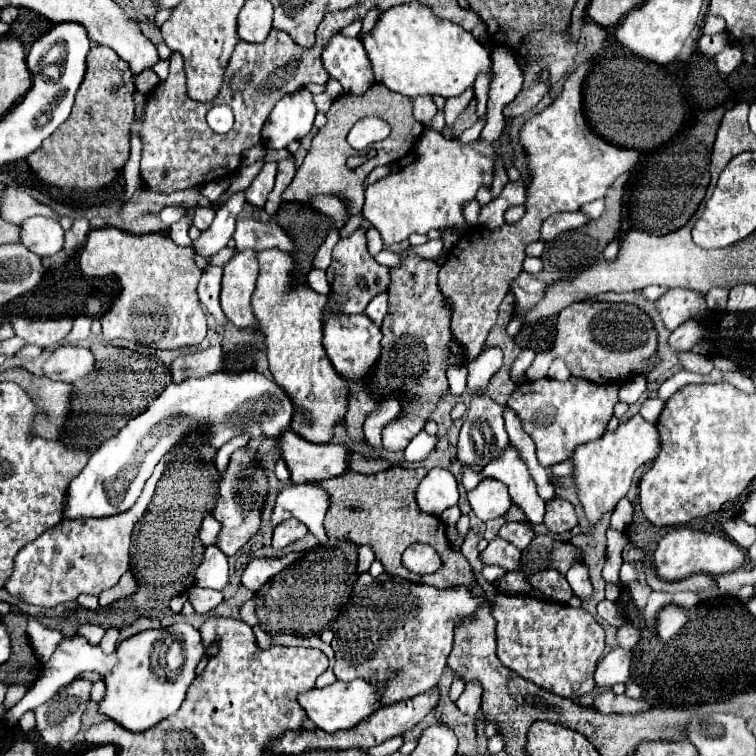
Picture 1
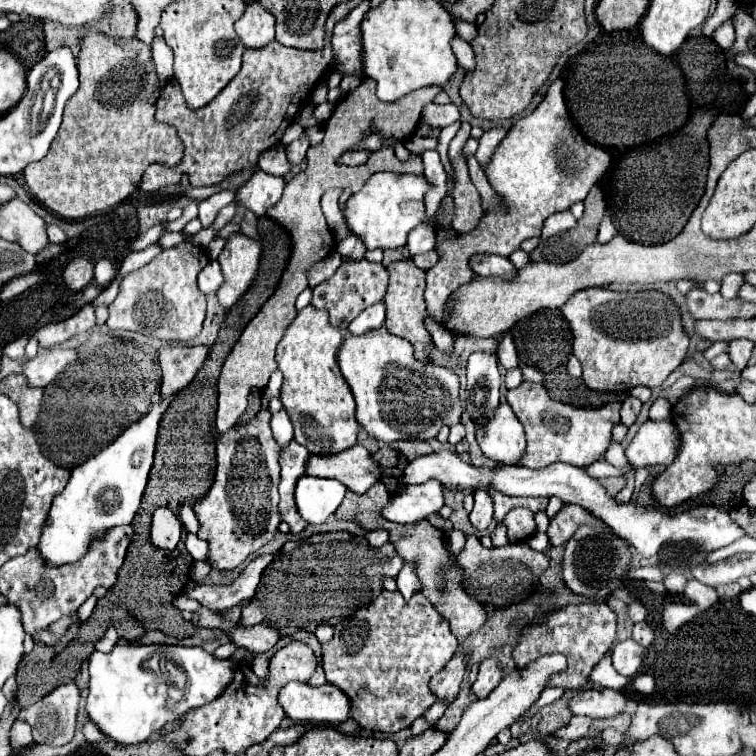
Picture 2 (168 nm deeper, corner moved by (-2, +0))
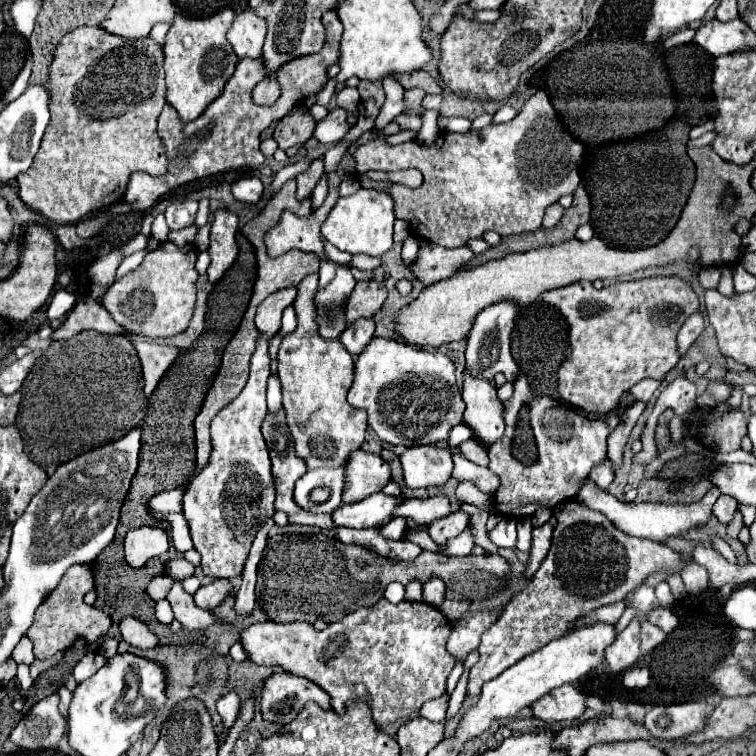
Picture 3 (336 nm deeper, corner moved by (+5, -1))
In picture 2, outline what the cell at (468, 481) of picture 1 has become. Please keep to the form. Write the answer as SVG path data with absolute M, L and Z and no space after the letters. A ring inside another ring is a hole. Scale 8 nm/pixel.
M437 451L431 455L423 455L415 461L411 461L405 469L405 483L419 485L425 483L425 479L439 479L447 489L457 491L475 491L479 487L493 487L495 491L503 495L515 495L515 497L559 497L563 503L581 505L583 509L597 515L597 519L605 521L619 537L623 537L629 545L633 545L643 557L653 557L661 551L667 543L679 543L695 547L701 553L709 553L713 549L731 545L733 541L745 537L745 529L737 525L729 513L717 507L695 507L689 511L683 511L679 515L669 517L667 513L659 509L643 509L637 507L633 501L627 505L617 505L613 497L607 495L607 491L601 487L601 483L589 475L583 473L583 469L567 465L567 463L553 463L545 469L527 469L527 467L473 467L457 457L453 451Z

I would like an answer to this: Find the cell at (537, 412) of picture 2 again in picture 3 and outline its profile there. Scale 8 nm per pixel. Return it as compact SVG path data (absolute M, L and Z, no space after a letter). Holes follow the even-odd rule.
M518 376L514 382L514 394L504 402L504 436L488 448L490 470L500 478L500 488L494 492L496 510L504 516L518 518L518 504L540 504L542 508L554 508L560 502L572 500L594 466L606 460L606 438L618 426L620 418L608 414L606 418L586 418L568 406L552 408L552 398L534 394L526 376Z

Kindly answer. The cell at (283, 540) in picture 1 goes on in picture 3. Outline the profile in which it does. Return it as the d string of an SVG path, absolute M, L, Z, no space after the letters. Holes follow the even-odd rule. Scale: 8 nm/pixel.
M280 408L276 414L272 412L266 412L266 418L262 422L262 436L268 444L268 450L270 450L270 460L272 460L272 476L274 476L274 484L276 484L276 510L282 510L288 514L290 518L290 524L304 524L304 526L316 526L316 528L328 528L328 526L334 526L330 522L330 516L328 514L312 514L312 512L306 512L302 510L296 502L294 502L294 484L296 480L306 472L306 464L304 460L294 452L294 438L290 434L290 428L286 424L286 418L284 418L284 410Z

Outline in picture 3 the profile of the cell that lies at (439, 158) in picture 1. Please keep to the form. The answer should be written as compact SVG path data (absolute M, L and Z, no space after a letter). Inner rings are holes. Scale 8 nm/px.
M360 188L358 192L354 192L350 196L342 196L336 202L336 206L328 214L326 222L322 224L322 236L342 252L382 256L386 250L392 248L394 220L396 220L394 202L386 192Z

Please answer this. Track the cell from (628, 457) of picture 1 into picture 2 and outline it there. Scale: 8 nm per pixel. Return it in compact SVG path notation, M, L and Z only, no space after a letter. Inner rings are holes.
M647 419L627 445L625 457L633 465L633 469L643 469L649 465L669 465L673 461L675 451L677 451L677 429L673 421Z

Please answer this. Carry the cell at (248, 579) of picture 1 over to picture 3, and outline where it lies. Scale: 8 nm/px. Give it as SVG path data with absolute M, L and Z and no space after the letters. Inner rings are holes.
M216 580L216 582L208 584L208 586L200 586L200 588L196 590L196 594L194 594L194 604L196 604L198 608L212 610L212 608L216 608L224 598L230 596L230 590L232 590L232 586L230 586L228 580Z

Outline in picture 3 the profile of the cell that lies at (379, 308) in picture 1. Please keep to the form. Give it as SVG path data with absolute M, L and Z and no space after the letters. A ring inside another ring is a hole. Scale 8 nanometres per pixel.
M362 318L350 324L350 328L346 328L346 332L342 332L340 342L342 346L356 358L374 338L374 320L372 318Z

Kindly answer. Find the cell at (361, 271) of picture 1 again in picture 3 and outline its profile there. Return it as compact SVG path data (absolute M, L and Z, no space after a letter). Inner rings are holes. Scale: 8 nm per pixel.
M374 280L370 282L358 282L352 296L350 296L350 304L346 306L346 320L350 320L350 324L358 318L368 318L374 316L386 302L386 286L382 290L382 286Z

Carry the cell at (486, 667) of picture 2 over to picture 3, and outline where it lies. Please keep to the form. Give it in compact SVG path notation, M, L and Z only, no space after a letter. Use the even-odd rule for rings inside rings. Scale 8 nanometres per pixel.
M572 500L558 504L554 516L558 524L554 528L552 548L540 570L530 584L508 602L498 622L482 634L478 646L480 660L472 666L468 678L468 696L478 696L482 684L502 674L514 662L522 660L522 656L548 644L548 640L560 638L578 618L600 606L624 600L658 568L672 570L684 564L684 558L666 544L624 534L604 514L578 506Z

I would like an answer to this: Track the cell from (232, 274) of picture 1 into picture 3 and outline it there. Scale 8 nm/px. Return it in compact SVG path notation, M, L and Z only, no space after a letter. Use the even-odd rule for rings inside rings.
M226 208L216 210L210 230L210 248L208 248L212 256L212 262L208 266L208 278L212 284L214 280L218 280L218 276L222 276L222 272L226 272L226 268L230 268L234 256L238 254L236 232L238 232L238 216L228 212Z

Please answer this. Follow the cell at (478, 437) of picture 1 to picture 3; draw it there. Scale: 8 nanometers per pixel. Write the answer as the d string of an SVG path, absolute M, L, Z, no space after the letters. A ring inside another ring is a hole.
M500 300L486 306L482 312L476 314L470 334L466 338L466 364L478 376L492 380L495 374L503 373L507 381L513 382L519 375L519 368L510 354L510 340L514 330L514 318L518 314L518 302L514 300Z

